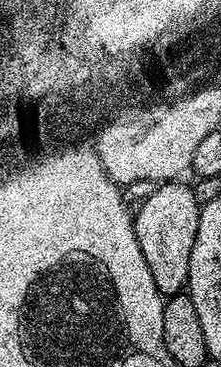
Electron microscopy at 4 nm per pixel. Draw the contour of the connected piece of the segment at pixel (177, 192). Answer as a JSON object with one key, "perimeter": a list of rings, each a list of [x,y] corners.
{"perimeter":[[[172,180],[156,185],[153,196],[138,203],[137,209],[133,214],[137,244],[141,244],[141,256],[145,256],[145,264],[149,264],[149,272],[153,272],[153,282],[164,296],[180,293],[187,285],[189,256],[193,256],[193,240],[197,240],[201,204],[195,198],[194,189],[190,185],[186,186],[183,180]]]}

